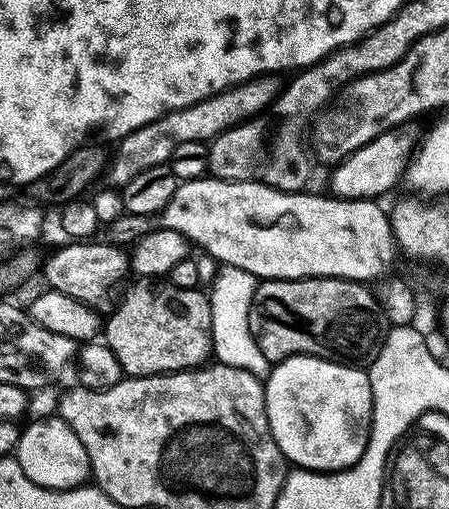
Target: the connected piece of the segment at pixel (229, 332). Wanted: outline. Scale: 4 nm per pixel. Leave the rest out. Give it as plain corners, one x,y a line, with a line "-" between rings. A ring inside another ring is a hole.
222,264
212,280
208,299
210,301
211,343
214,358
223,364
233,365
266,380
273,364
261,354
250,331
252,301
259,281
251,273
239,267

